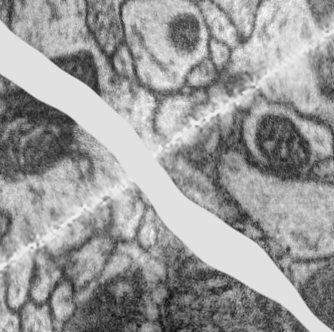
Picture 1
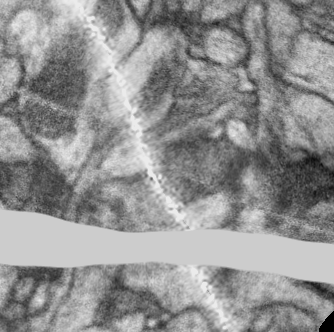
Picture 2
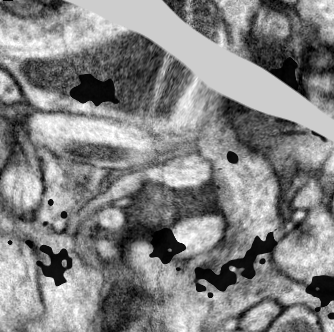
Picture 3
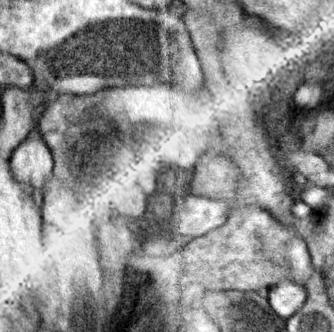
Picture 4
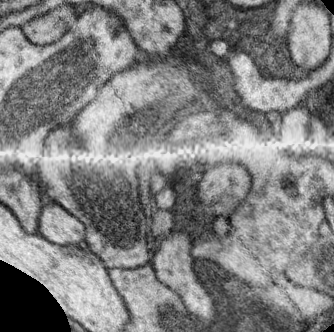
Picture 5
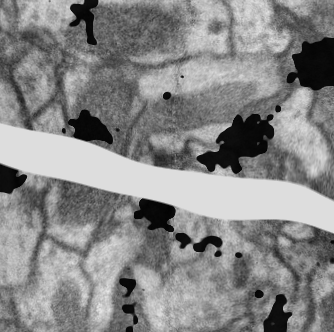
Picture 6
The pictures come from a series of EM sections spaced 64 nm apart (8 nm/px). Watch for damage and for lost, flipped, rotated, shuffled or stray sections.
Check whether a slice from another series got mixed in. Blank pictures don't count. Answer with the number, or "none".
1

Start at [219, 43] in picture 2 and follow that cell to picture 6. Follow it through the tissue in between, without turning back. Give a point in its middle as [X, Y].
[49, 126]

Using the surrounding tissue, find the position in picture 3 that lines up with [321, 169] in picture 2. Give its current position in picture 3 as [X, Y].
[107, 313]

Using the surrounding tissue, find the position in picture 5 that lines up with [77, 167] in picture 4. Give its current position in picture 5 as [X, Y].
[103, 216]

